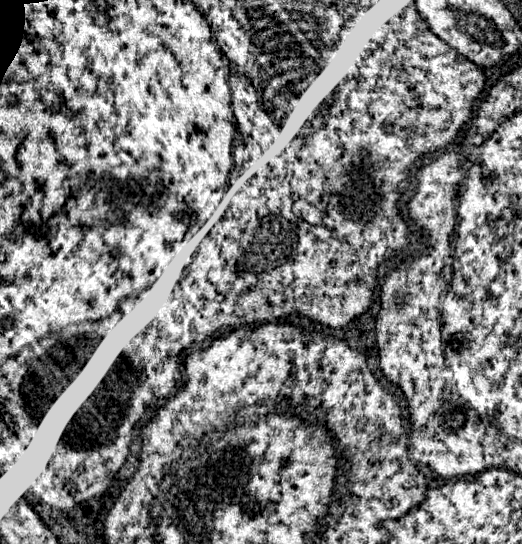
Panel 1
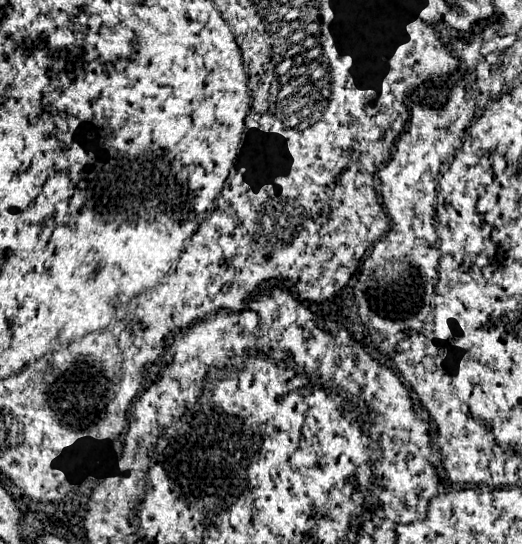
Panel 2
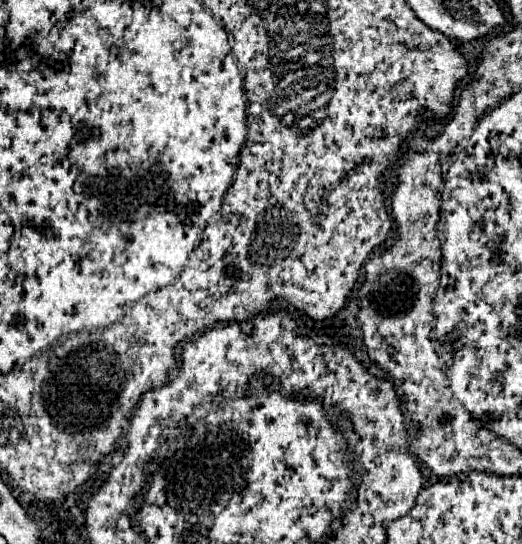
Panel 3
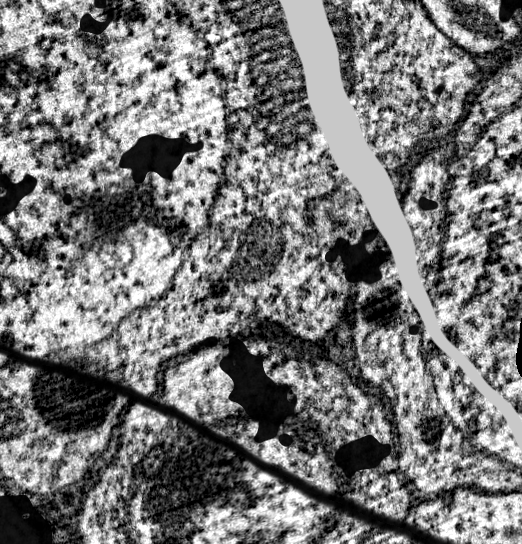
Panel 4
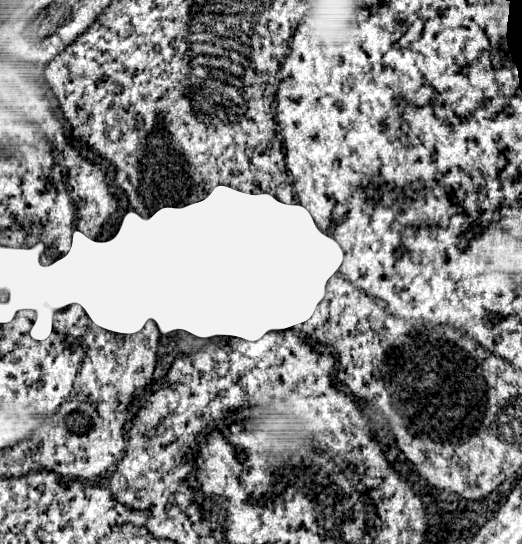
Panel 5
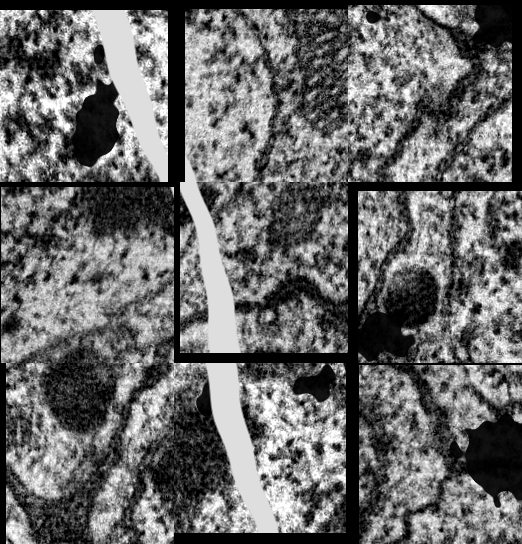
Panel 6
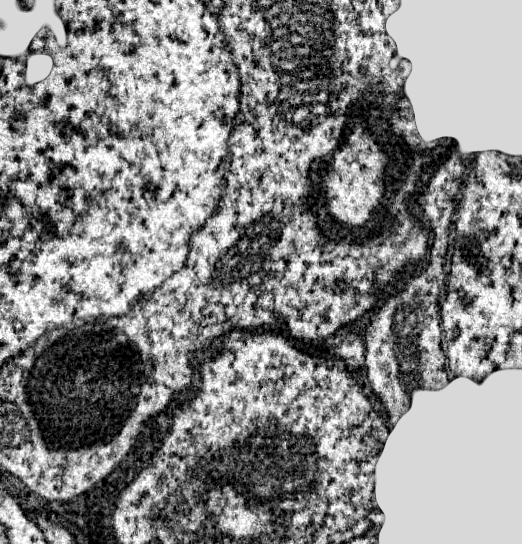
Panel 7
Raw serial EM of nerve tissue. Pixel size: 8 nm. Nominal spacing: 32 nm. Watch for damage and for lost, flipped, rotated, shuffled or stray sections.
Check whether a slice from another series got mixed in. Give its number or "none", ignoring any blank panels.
none

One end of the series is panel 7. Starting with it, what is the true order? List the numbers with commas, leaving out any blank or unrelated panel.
7, 5, 1, 4, 3, 6, 2

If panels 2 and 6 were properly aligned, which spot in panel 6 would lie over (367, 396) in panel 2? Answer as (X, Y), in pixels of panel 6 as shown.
(384, 395)

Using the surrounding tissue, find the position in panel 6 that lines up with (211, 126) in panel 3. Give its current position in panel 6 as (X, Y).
(238, 132)

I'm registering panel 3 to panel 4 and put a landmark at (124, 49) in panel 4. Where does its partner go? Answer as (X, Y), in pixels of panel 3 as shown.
(141, 36)

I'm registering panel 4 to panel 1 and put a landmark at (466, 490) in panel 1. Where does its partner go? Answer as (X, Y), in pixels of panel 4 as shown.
(438, 510)

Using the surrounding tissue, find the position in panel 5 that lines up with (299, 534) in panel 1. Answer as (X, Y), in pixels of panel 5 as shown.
(221, 522)

